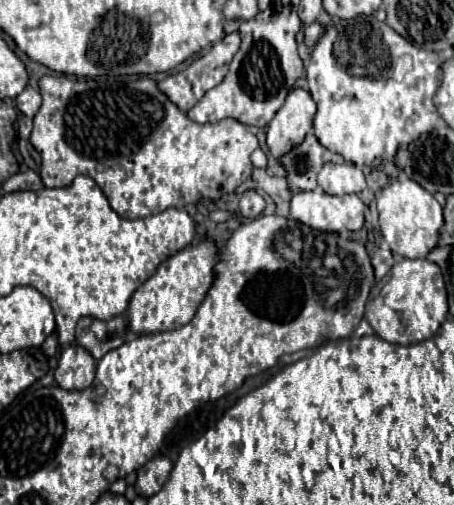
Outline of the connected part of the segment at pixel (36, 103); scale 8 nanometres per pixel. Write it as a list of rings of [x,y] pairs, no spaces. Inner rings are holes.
[[[26,87],[18,97],[16,97],[16,107],[26,115],[26,117],[34,117],[36,111],[40,109],[40,103],[42,103],[42,97],[36,89],[32,87]]]

